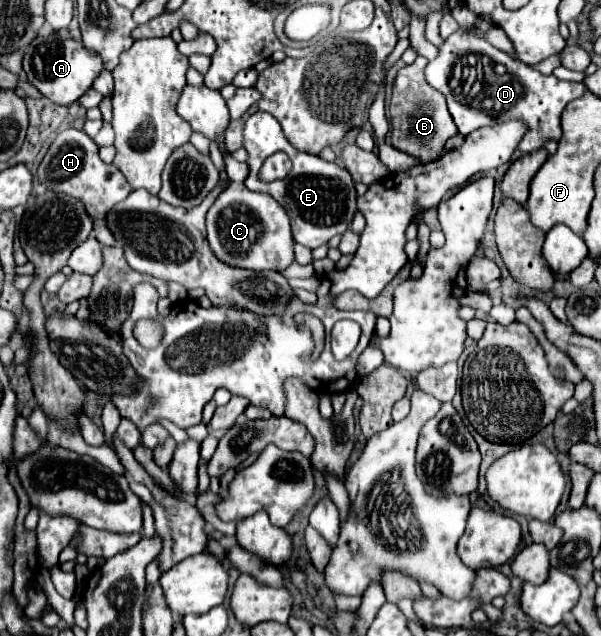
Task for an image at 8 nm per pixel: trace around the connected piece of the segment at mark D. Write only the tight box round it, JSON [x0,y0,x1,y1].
[426,27,584,153]

